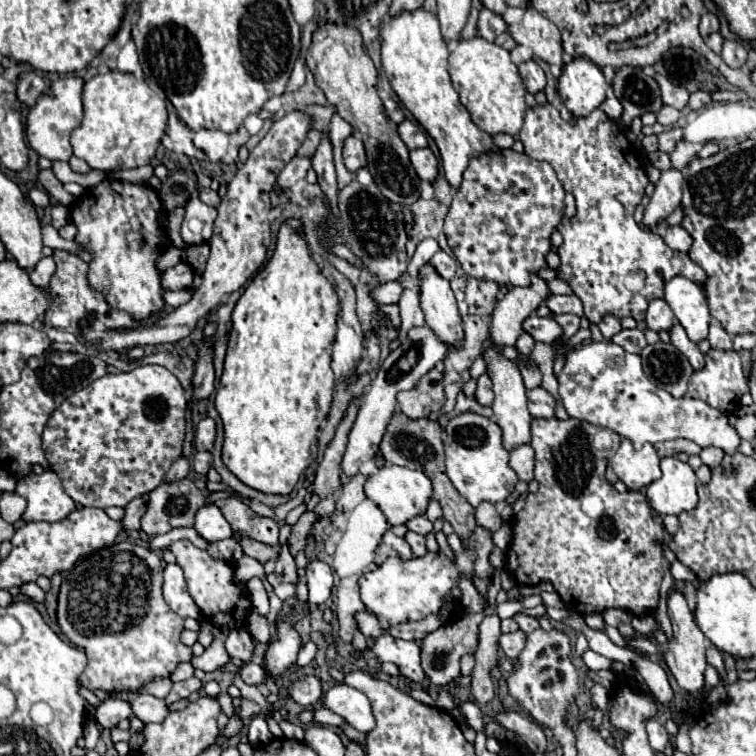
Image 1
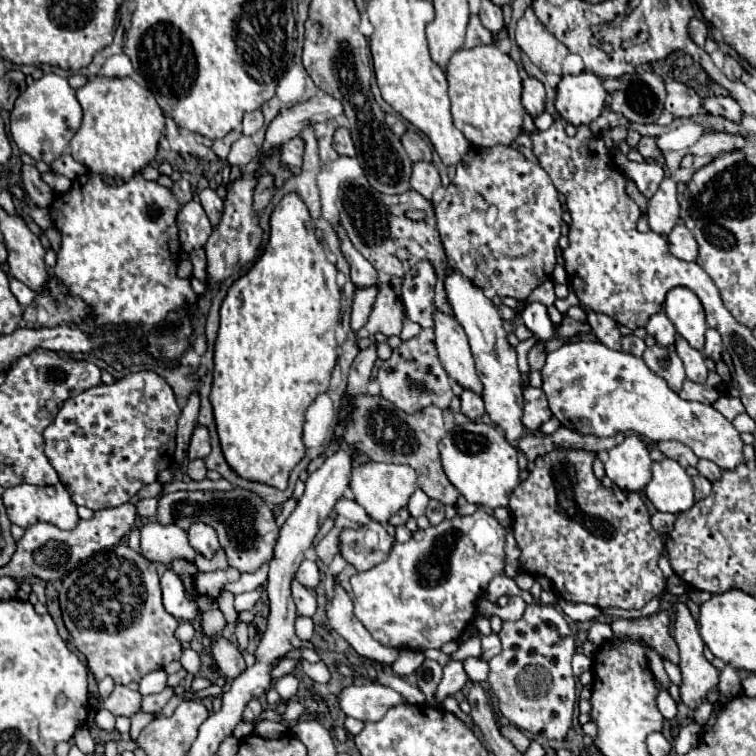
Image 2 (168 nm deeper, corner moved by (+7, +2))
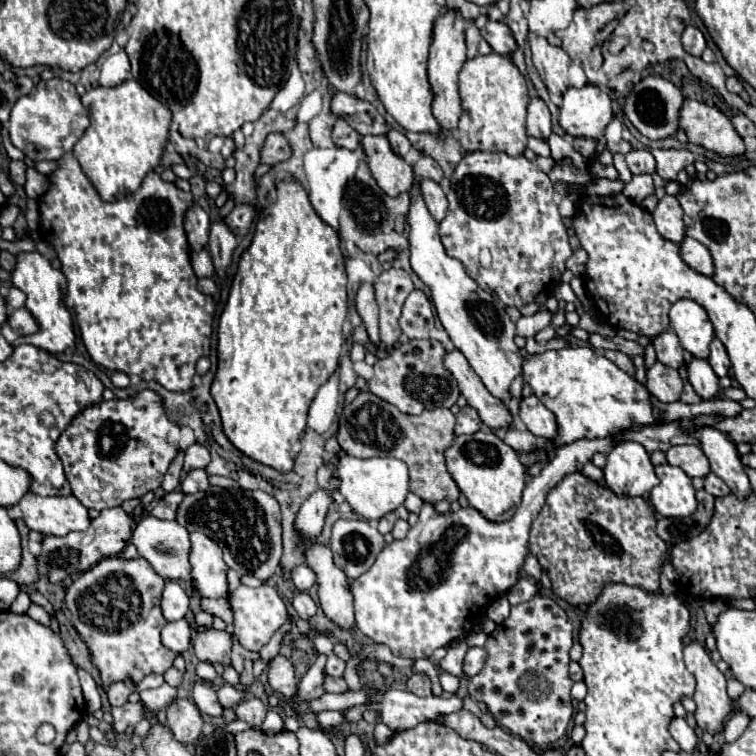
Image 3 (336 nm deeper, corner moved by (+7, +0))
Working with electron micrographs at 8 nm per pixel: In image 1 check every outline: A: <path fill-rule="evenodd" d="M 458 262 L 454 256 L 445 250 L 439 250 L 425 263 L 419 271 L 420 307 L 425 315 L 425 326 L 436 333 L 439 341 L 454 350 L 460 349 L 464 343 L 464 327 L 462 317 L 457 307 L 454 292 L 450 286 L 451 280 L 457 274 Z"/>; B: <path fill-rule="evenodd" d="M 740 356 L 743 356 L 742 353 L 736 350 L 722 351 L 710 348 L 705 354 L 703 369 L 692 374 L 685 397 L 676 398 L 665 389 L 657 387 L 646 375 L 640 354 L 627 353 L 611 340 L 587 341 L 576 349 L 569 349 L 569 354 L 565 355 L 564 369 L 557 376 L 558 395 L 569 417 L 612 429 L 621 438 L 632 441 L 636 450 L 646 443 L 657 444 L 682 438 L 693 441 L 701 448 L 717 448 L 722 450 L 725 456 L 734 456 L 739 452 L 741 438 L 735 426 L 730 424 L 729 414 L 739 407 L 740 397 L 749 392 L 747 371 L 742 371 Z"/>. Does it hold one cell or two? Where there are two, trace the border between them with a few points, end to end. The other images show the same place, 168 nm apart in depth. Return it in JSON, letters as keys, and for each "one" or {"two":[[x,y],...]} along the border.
{"A":{"two":[[429,263],[439,275],[448,280]]},"B":{"two":[[685,397],[705,400],[711,406],[728,414]]}}

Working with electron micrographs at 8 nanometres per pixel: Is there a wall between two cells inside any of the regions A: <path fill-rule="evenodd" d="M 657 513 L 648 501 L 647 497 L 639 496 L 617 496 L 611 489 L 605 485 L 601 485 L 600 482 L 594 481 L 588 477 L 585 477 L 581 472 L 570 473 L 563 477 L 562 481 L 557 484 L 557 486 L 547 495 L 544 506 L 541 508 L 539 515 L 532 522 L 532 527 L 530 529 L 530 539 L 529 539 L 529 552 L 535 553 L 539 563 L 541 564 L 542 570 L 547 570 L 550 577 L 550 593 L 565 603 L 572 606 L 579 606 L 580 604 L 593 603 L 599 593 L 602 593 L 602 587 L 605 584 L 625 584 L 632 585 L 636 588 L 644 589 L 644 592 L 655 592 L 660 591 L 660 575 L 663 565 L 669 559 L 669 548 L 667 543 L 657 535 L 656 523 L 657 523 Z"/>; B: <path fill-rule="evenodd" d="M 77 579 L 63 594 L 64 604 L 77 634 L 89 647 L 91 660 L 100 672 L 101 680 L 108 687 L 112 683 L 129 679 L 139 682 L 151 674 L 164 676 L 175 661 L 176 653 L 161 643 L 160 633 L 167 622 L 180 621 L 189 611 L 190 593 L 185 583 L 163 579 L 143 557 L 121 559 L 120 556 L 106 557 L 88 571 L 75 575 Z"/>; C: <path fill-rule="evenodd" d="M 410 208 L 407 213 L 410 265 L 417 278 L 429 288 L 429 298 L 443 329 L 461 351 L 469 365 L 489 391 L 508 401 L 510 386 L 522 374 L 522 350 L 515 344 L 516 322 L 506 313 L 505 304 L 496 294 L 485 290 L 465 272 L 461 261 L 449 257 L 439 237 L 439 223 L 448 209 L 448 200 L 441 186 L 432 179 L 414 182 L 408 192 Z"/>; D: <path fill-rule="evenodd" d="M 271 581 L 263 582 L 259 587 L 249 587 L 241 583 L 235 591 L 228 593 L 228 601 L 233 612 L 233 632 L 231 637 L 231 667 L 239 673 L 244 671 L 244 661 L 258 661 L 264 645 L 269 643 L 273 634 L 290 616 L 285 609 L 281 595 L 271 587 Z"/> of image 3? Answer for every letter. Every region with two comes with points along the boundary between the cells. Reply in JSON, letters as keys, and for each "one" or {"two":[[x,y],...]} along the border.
{"A":"one","B":{"two":[[166,580],[159,604],[162,616],[167,621]]},"C":{"two":[[420,180],[419,188],[422,199],[428,212],[438,224]]},"D":{"two":[[232,635],[244,648],[257,652]]}}

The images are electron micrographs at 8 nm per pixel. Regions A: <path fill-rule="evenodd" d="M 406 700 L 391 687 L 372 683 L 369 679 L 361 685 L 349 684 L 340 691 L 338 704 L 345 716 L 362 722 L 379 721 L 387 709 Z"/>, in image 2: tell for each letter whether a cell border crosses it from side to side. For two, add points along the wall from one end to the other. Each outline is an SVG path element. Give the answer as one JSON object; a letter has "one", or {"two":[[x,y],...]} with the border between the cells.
{"A":"one"}

